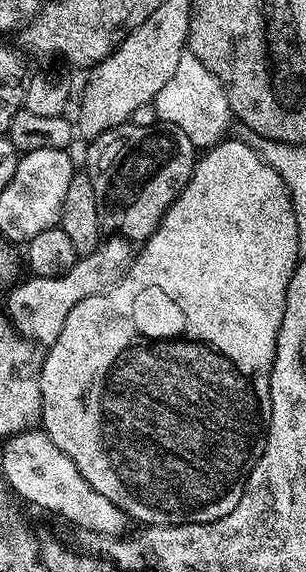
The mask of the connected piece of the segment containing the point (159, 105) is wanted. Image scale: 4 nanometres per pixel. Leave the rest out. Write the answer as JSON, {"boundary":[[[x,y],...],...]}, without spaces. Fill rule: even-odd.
{"boundary":[[[189,51],[182,53],[172,79],[168,79],[152,104],[159,120],[184,131],[196,149],[217,144],[227,134],[226,127],[234,117],[223,85]]]}

